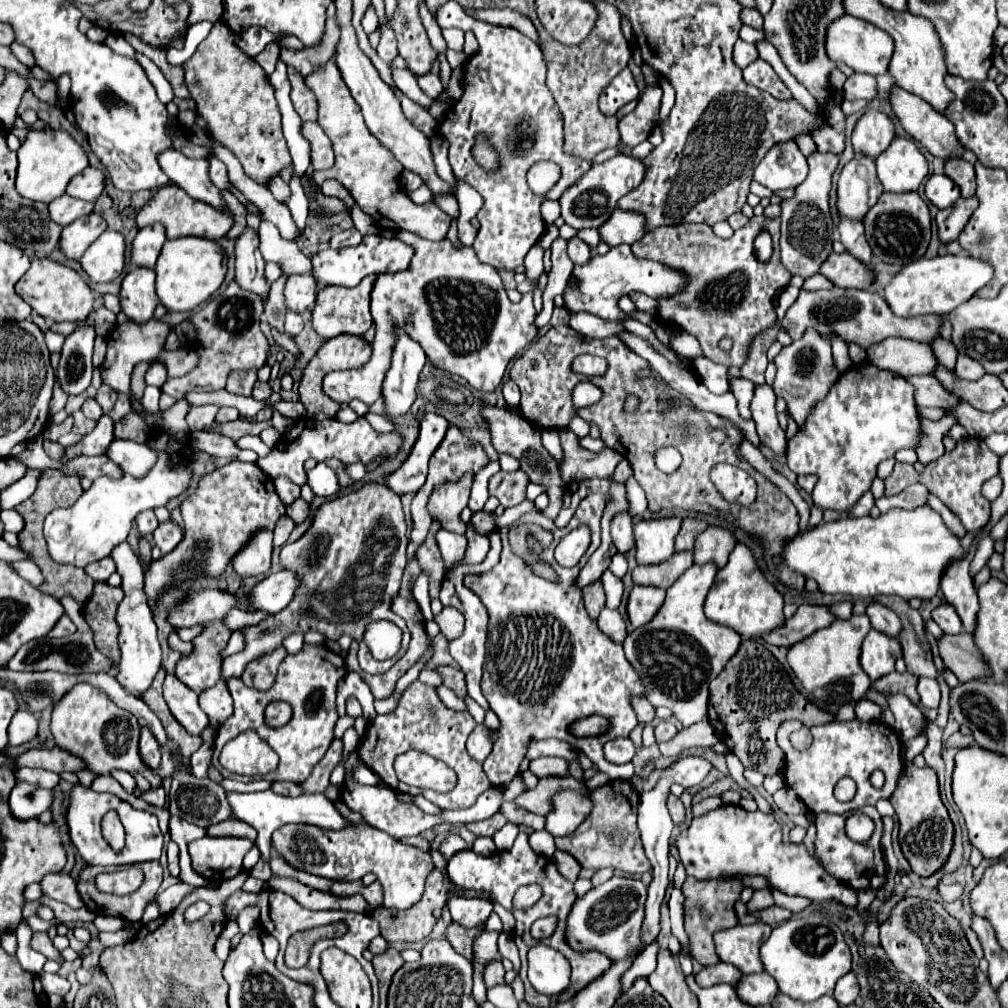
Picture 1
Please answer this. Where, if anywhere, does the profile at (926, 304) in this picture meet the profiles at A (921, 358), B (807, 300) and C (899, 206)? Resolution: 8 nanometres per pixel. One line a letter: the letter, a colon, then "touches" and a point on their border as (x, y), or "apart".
A: apart
B: touches (905, 316)
C: touches (912, 261)

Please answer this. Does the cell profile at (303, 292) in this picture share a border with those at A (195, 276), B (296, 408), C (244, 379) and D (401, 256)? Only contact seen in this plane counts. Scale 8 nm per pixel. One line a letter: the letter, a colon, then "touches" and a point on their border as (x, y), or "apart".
A: apart
B: apart
C: apart
D: touches (315, 280)

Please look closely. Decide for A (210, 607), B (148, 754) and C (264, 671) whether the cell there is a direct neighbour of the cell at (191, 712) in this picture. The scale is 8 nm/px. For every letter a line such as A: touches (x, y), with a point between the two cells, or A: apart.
A: touches (185, 684)
B: apart
C: apart

